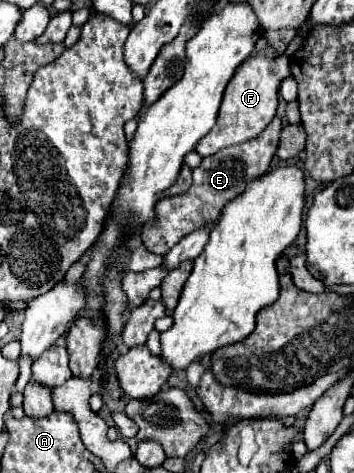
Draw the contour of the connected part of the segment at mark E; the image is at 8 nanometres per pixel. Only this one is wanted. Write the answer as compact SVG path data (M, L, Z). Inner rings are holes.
M275 117L271 121L271 125L267 125L267 129L263 129L263 133L259 137L255 137L243 145L233 145L233 147L221 149L219 153L215 153L211 157L205 157L201 161L201 167L193 169L193 185L185 195L163 197L159 201L159 205L155 207L157 217L159 217L159 225L151 225L151 229L143 229L143 233L141 233L143 245L153 253L165 255L185 235L199 229L203 223L219 219L223 207L229 201L237 199L253 179L259 179L261 175L267 173L269 163L271 163L271 159L277 151L277 145L279 145L281 129L283 129L281 119Z

